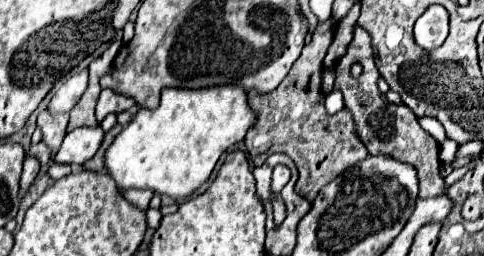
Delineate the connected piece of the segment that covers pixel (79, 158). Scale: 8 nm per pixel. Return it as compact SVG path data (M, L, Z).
M76 128L66 134L60 150L54 156L56 164L84 164L100 148L104 140L104 130L96 128Z

